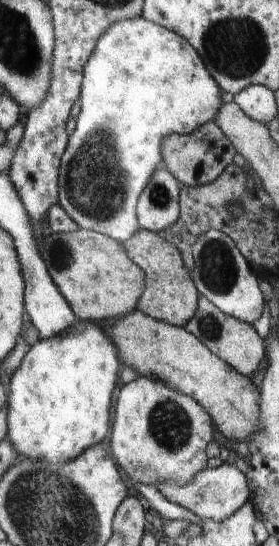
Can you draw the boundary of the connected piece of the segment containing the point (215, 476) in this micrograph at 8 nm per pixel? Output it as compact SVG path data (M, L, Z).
M222 463L218 468L203 468L187 485L164 483L156 488L162 496L171 503L179 504L190 512L196 513L201 519L210 519L216 522L225 521L234 512L250 500L250 488L245 475L234 464Z

